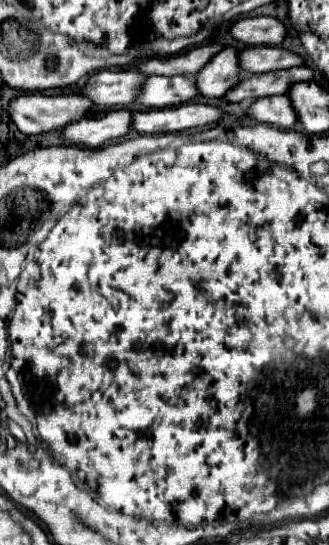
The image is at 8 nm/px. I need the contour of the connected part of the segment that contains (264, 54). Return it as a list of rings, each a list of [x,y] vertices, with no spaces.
[[[246,47],[238,53],[238,63],[244,73],[268,73],[302,65],[302,59],[280,47]]]

